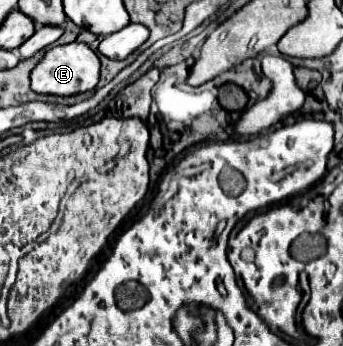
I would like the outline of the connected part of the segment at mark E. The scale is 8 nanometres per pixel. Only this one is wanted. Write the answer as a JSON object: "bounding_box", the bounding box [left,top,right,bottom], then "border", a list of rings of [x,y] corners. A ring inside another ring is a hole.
{"bounding_box":[31,43,99,95],"border":[[[67,43],[53,47],[45,53],[45,57],[31,71],[31,89],[39,95],[75,95],[83,91],[95,89],[99,83],[99,57],[85,43]]]}

